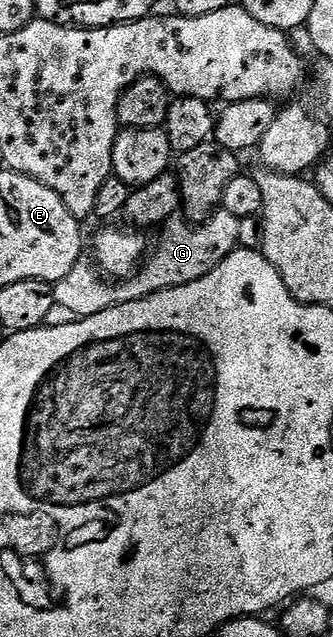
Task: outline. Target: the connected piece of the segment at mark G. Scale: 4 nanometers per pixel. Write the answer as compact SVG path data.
M220 208L207 222L179 222L179 226L166 224L161 227L162 235L159 236L158 243L155 246L153 243L144 259L144 265L133 276L113 282L103 277L93 261L77 262L72 272L64 276L64 280L53 283L55 307L59 311L67 310L70 313L67 315L75 319L96 316L96 312L104 312L113 306L128 304L132 300L147 298L156 292L164 292L184 284L192 284L208 276L212 268L219 266L233 250L239 249L240 218L232 216L232 212Z

